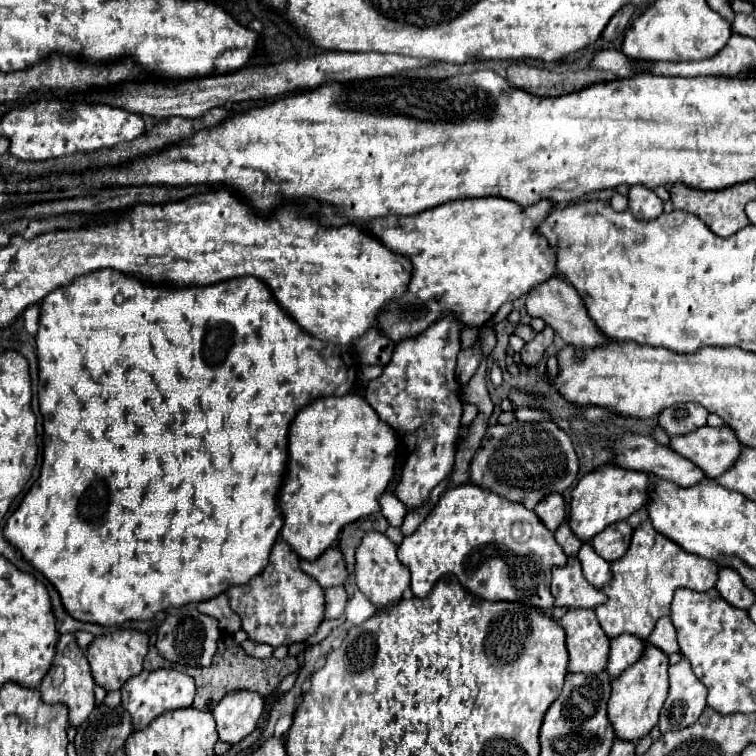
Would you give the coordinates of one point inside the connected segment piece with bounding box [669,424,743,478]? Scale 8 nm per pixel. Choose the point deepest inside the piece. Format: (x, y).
(714, 450)

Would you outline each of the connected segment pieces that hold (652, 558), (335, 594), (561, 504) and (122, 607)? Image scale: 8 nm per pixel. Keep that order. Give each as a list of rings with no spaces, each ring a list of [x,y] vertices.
[[[641,522],[635,532],[631,546],[625,556],[611,564],[613,582],[603,588],[607,592],[607,602],[595,608],[597,620],[609,638],[619,634],[635,634],[647,640],[661,616],[669,614],[669,604],[677,588],[691,588],[697,592],[711,590],[719,580],[719,566],[711,560],[693,556],[679,548],[673,540],[659,534],[651,522]]]
[[[343,586],[337,588],[327,588],[325,590],[325,618],[327,620],[335,620],[343,614],[345,604],[347,604],[347,592]]]
[[[551,494],[545,496],[539,504],[537,504],[537,516],[541,518],[541,522],[553,532],[557,530],[563,520],[565,520],[565,500],[561,494]]]
[[[95,270],[89,274],[83,274],[79,278],[75,278],[73,282],[57,288],[55,292],[47,294],[41,302],[41,318],[39,318],[39,332],[35,336],[35,344],[37,344],[37,358],[39,358],[39,410],[43,414],[43,464],[41,464],[41,474],[35,480],[35,484],[31,486],[31,490],[25,494],[21,506],[11,514],[11,518],[7,520],[7,526],[3,530],[5,538],[23,552],[25,560],[31,562],[39,572],[43,572],[45,578],[51,580],[51,584],[57,588],[57,592],[61,594],[63,606],[65,610],[75,618],[75,620],[83,620],[83,622],[95,622],[95,624],[103,624],[103,626],[111,626],[111,624],[121,624],[125,620],[149,620],[153,618],[157,612],[167,610],[169,606],[185,606],[191,602],[203,602],[209,600],[221,592],[225,592],[225,586],[233,586],[233,584],[247,584],[247,580],[251,580],[253,576],[257,576],[269,560],[269,552],[271,546],[275,544],[281,526],[283,526],[283,514],[279,508],[279,492],[283,488],[285,482],[285,474],[287,474],[287,458],[289,458],[289,450],[287,450],[287,432],[289,432],[289,424],[293,422],[293,418],[297,416],[297,412],[307,406],[309,402],[313,402],[315,398],[325,398],[325,396],[343,396],[349,394],[357,382],[357,362],[351,356],[351,352],[347,348],[339,348],[335,350],[327,350],[327,344],[313,338],[311,334],[303,332],[303,328],[279,306],[279,302],[273,298],[271,290],[265,286],[265,282],[261,282],[255,276],[243,276],[243,278],[231,278],[231,280],[223,280],[217,282],[213,286],[167,286],[167,284],[149,284],[137,276],[119,272],[119,270]]]

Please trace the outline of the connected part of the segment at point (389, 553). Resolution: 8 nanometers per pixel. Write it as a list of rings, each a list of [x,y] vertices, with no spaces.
[[[367,532],[357,548],[355,554],[355,580],[359,590],[377,606],[385,608],[391,604],[397,604],[409,586],[409,568],[399,562],[397,558],[397,546],[387,538],[387,534],[381,532]]]

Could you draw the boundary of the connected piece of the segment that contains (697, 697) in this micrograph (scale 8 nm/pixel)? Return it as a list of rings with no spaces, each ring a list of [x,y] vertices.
[[[685,658],[669,666],[669,696],[659,714],[661,734],[691,726],[707,706],[705,696],[707,688],[693,674]]]

